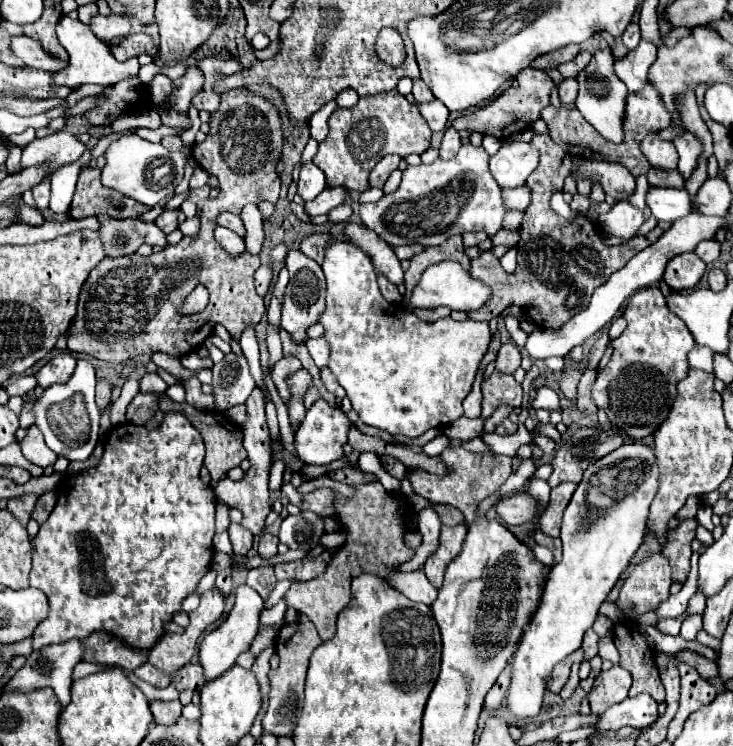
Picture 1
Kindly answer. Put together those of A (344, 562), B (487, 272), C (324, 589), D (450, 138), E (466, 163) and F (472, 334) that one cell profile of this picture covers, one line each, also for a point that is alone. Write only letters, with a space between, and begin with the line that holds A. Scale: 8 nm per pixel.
A C
B
D
E
F

